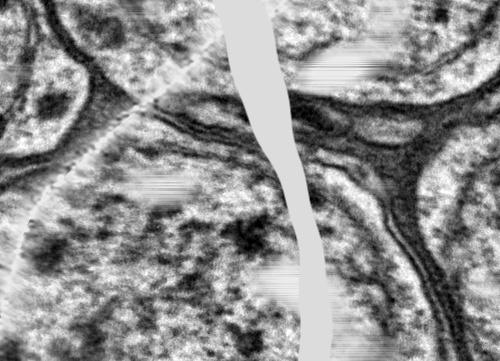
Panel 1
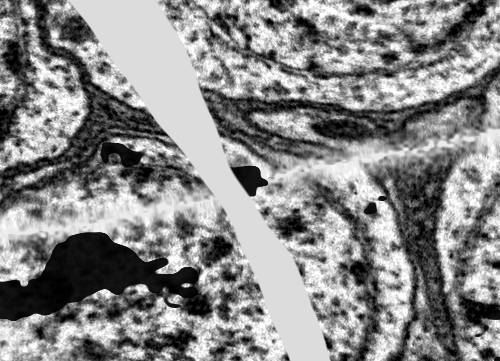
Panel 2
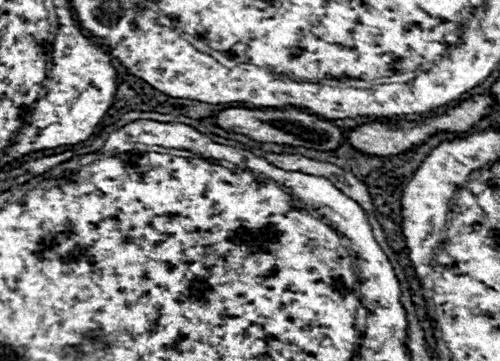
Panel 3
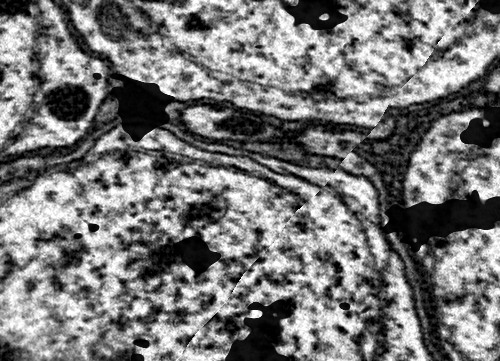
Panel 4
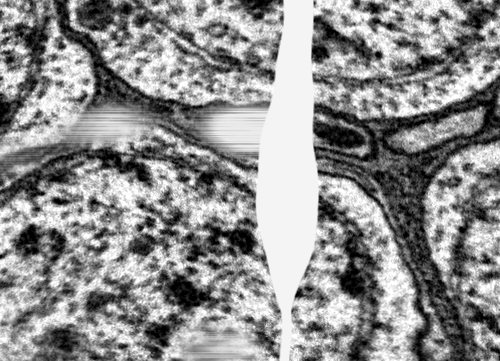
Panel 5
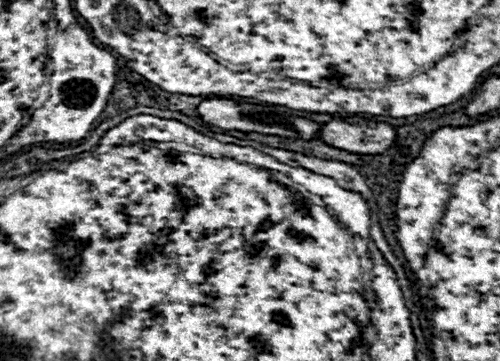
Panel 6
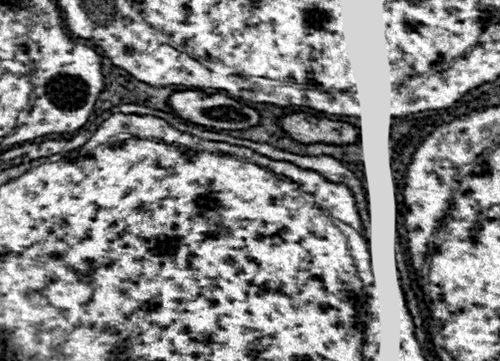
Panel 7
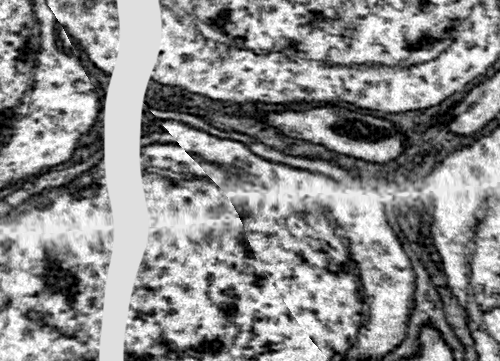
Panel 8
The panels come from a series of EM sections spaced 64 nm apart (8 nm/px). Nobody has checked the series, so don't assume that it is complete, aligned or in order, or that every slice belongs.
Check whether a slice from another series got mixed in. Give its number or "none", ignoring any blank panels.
none

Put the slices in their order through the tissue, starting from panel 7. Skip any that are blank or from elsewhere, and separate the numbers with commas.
7, 4, 6, 1, 3, 5, 2, 8

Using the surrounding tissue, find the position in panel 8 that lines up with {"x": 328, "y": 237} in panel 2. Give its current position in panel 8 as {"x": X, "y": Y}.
{"x": 314, "y": 238}

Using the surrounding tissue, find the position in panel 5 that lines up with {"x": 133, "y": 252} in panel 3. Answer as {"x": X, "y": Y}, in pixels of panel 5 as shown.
{"x": 119, "y": 252}

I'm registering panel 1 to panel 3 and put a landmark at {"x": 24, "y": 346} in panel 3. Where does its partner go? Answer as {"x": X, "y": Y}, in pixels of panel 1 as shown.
{"x": 13, "y": 340}

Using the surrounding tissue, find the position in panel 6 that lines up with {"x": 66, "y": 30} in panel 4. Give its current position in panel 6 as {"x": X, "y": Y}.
{"x": 74, "y": 19}

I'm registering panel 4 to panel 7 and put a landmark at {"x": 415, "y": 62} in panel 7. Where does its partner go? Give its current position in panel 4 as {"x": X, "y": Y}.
{"x": 389, "y": 74}

